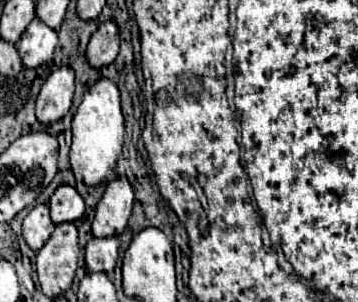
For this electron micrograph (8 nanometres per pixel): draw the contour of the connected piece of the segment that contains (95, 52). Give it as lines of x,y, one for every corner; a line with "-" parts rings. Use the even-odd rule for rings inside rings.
104,21
98,25
98,31
90,37
88,43
88,61
92,61
94,69
108,67
116,55
120,45
120,31
116,21

